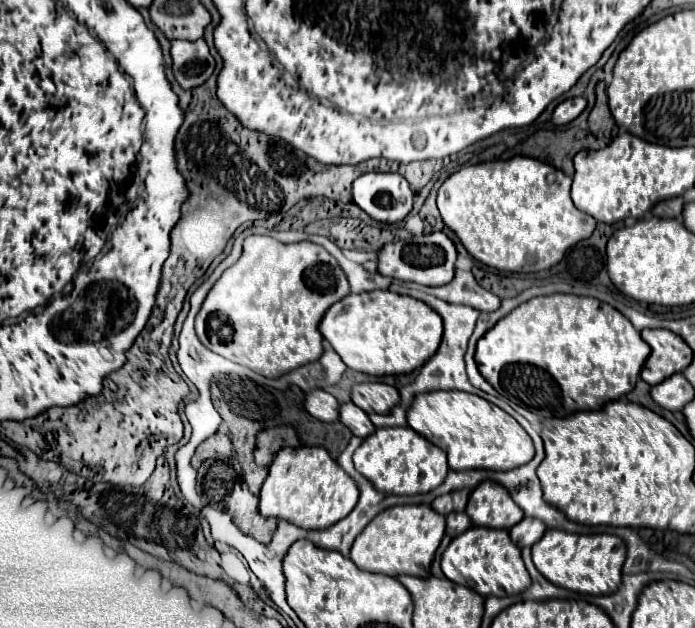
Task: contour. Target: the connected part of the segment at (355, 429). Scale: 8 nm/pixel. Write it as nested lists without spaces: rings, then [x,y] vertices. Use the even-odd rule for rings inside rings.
[[[351,401],[349,403],[343,403],[339,407],[339,421],[349,427],[349,431],[355,435],[355,437],[361,437],[365,439],[367,435],[371,435],[375,431],[373,423],[369,421],[367,413],[361,411],[357,405],[353,405]]]

